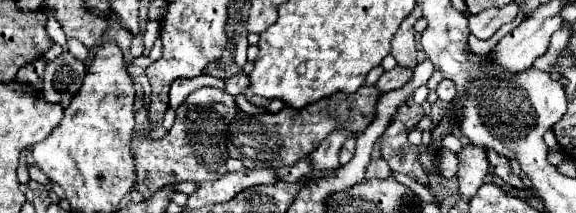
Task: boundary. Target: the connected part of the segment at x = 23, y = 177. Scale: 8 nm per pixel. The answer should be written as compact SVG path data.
M23 150L19 158L17 177L20 184L26 184L30 180L28 172L28 164L26 162L26 154L27 151Z

